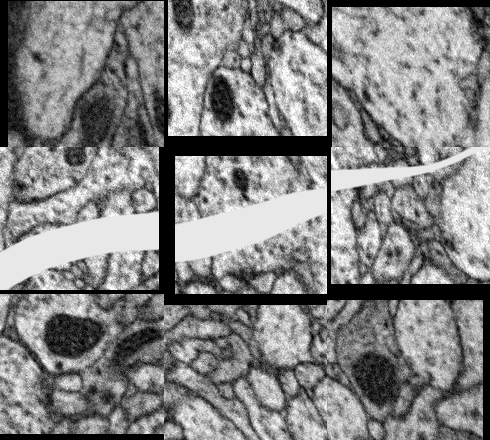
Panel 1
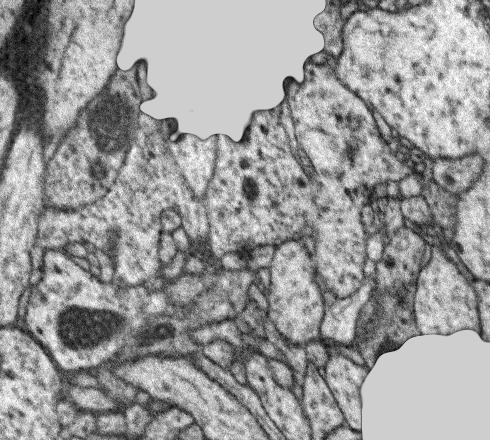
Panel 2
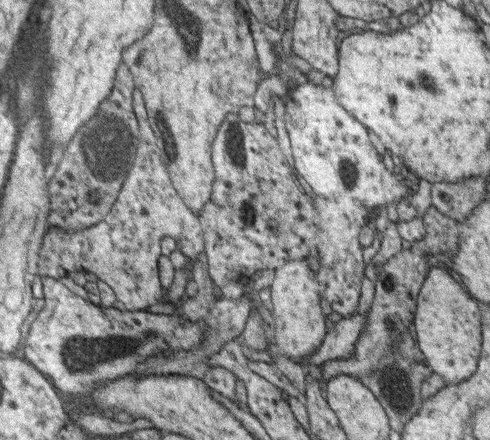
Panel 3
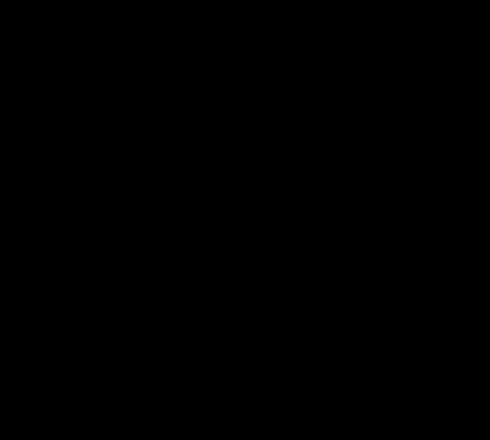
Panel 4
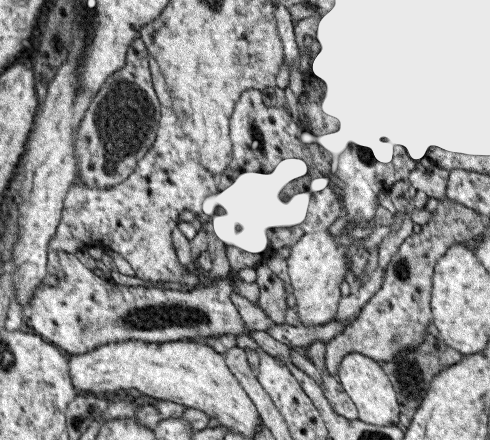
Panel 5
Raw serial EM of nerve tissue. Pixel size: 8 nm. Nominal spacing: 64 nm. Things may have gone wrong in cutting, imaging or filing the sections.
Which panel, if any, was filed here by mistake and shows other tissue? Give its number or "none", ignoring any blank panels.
none

